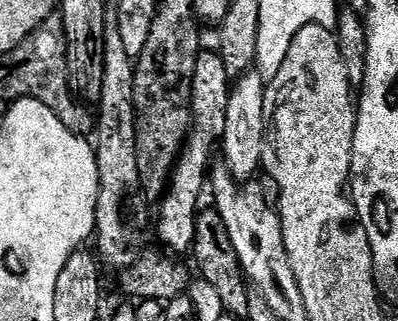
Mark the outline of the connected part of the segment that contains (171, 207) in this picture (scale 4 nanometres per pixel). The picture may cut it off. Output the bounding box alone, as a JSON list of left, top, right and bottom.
[158,53,231,253]

